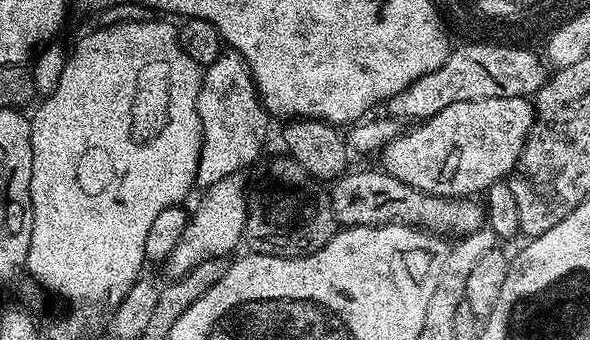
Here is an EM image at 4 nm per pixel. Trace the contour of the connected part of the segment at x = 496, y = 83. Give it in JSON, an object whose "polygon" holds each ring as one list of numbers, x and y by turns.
{"polygon":[[483,41,484,43,464,43,461,47,453,46,448,52,446,61,438,69,434,69,434,73,426,73,426,77,418,77,418,81,411,83,406,89,402,89,402,93,398,93,395,97,388,100,386,104,387,114,391,118,397,121,403,121,403,119,416,119,412,121,423,121,434,117,438,113,442,113,442,109,446,109,446,105,458,105,458,101,482,101,486,97,532,97,535,96,536,90,543,85,550,74,549,68,546,66,545,60,540,59,535,54,535,50,529,49,527,47,508,47,505,43,497,43,495,41]]}

